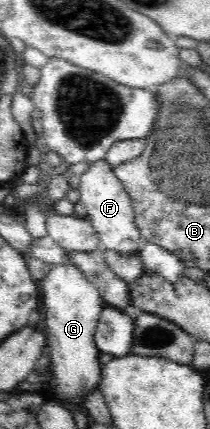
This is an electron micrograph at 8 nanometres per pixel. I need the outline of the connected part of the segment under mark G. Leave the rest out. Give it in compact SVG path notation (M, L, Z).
M72 263L51 265L41 285L46 306L46 332L51 343L48 358L53 373L53 379L45 388L50 388L50 396L82 406L82 400L92 389L98 389L102 380L102 363L98 360L101 352L95 345L94 333L106 304L98 289Z

